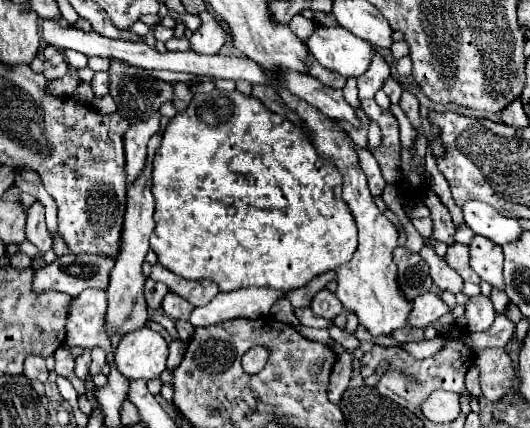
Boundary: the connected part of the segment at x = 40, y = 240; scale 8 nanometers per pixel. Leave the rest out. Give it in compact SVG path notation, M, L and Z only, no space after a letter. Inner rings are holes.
M34 203L28 209L28 219L26 219L26 239L34 243L42 253L52 249L52 237L44 225L44 207L40 203Z

